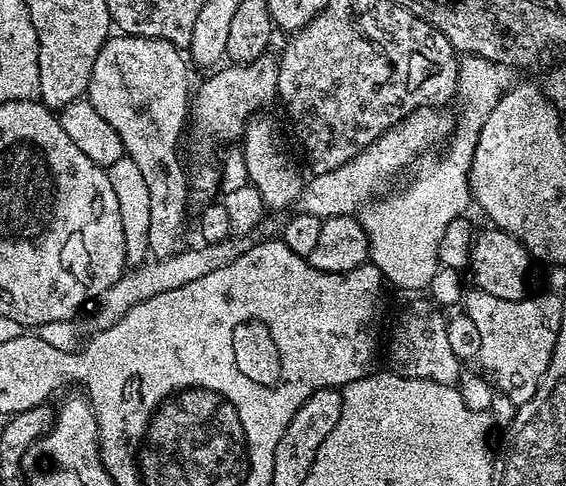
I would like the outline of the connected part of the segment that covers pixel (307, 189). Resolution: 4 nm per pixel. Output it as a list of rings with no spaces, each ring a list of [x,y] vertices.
[[[441,108],[416,110],[398,126],[391,127],[387,133],[375,139],[368,148],[359,152],[359,156],[347,160],[347,164],[339,164],[339,168],[331,172],[313,174],[302,188],[301,195],[297,197],[296,209],[302,214],[319,216],[323,220],[344,214],[356,215],[378,196],[384,195],[389,181],[404,166],[411,165],[428,146],[435,145],[440,138],[441,141],[448,139],[455,122],[452,117],[448,118],[445,112]]]

